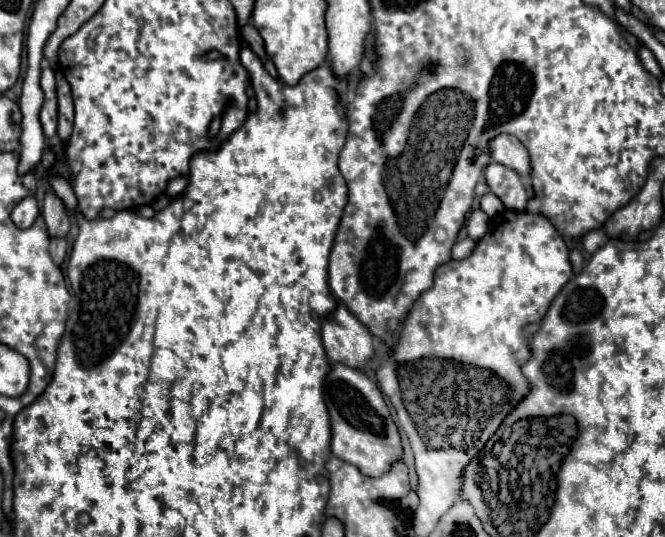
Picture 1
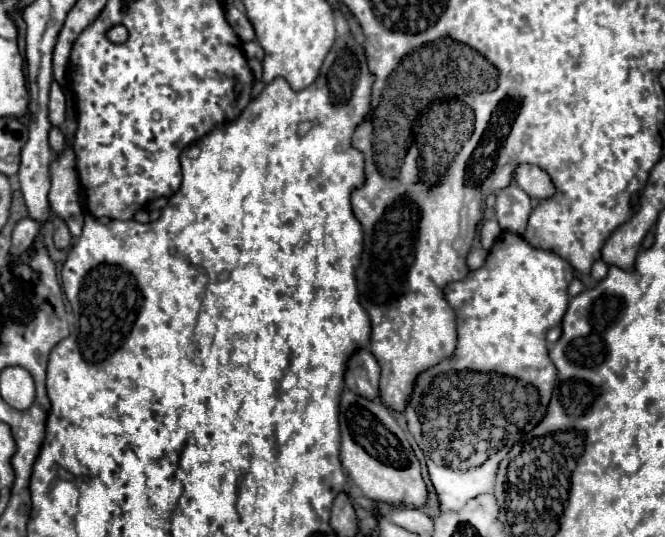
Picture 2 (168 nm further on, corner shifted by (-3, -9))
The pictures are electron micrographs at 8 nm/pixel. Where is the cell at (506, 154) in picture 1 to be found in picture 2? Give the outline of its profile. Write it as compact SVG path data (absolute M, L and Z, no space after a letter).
M521 164L515 170L515 184L519 184L535 200L547 200L555 194L555 184L539 166Z

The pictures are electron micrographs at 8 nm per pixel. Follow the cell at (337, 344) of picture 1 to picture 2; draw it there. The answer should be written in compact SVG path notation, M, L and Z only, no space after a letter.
M363 348L351 356L345 374L345 386L357 396L363 396L367 400L373 400L377 396L379 364L369 350Z

